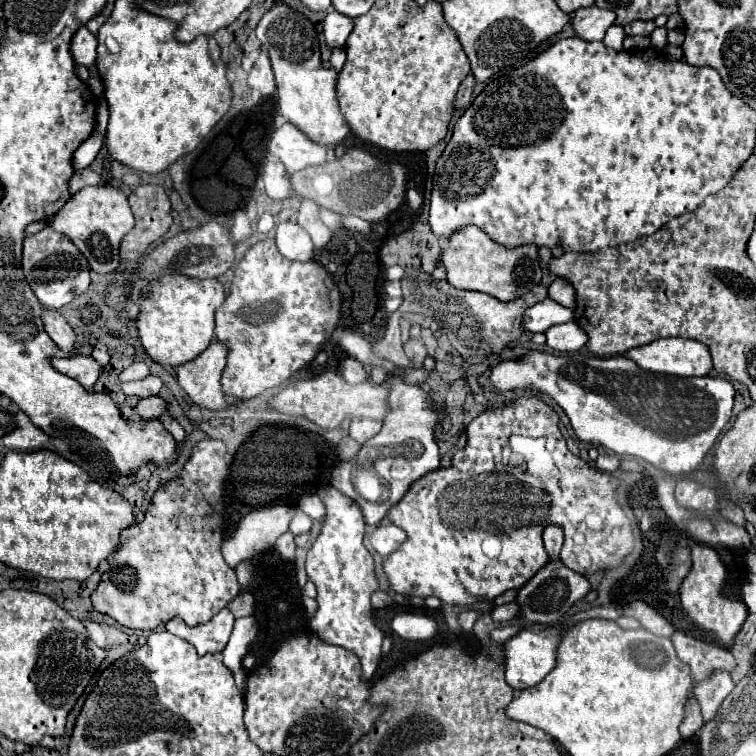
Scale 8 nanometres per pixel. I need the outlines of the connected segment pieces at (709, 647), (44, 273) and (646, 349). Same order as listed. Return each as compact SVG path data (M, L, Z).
M674 631L670 639L674 643L680 661L690 667L694 683L706 681L716 671L732 673L736 669L736 661L732 653L728 649L722 649L720 645L700 641L682 631Z
M50 227L24 239L22 271L30 289L38 297L38 301L44 307L52 307L52 309L64 307L74 297L84 293L90 285L90 267L86 257L78 251L78 247L66 235L56 233Z
M658 339L624 353L638 367L652 373L678 377L702 377L712 371L708 347L690 339Z

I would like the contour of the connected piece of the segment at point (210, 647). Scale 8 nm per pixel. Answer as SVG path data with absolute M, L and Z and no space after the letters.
M222 609L220 613L216 613L210 619L210 623L196 625L196 627L186 625L180 617L174 617L166 623L166 631L192 643L200 655L220 653L230 639L232 629L234 629L234 617L228 609Z

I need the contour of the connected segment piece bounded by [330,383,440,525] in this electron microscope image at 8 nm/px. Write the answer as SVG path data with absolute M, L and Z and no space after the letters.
M390 385L392 393L388 397L390 403L390 413L384 419L384 427L378 435L374 435L372 439L368 439L362 449L364 449L364 465L372 463L372 469L386 481L386 491L384 491L384 499L378 499L376 503L370 503L366 499L362 499L354 485L352 485L352 473L356 471L356 465L360 463L358 459L354 461L340 461L334 469L332 469L332 487L336 487L340 493L352 497L362 509L364 509L364 517L368 525L378 525L386 513L406 495L408 487L418 481L420 477L428 475L430 471L436 471L440 467L440 455L438 455L438 445L434 441L434 425L436 425L436 415L430 407L428 395L420 389L420 385Z

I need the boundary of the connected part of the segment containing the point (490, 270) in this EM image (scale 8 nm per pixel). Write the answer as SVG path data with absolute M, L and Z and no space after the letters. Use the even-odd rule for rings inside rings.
M464 227L464 231L458 231L458 235L452 235L448 249L442 253L442 263L448 273L448 283L456 289L482 291L500 301L512 301L520 297L524 289L532 289L542 279L538 247L500 247L498 243L492 243L492 239L488 239L488 235L484 235L484 231L478 227Z

